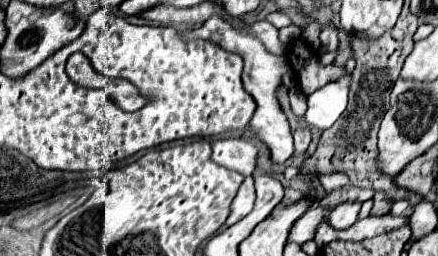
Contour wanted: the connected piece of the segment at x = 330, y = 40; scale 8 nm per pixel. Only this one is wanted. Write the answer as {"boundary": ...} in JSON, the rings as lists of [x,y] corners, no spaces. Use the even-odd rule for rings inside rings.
{"boundary":[[[323,28],[321,30],[321,44],[327,48],[327,52],[333,52],[339,44],[339,38],[337,38],[337,30],[335,28]]]}

